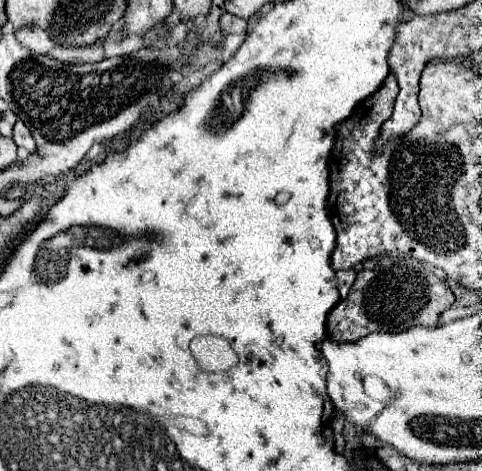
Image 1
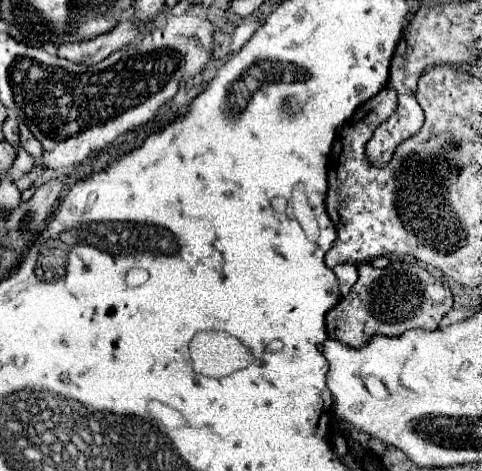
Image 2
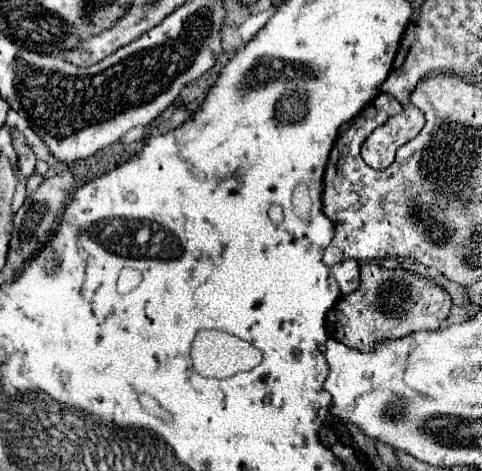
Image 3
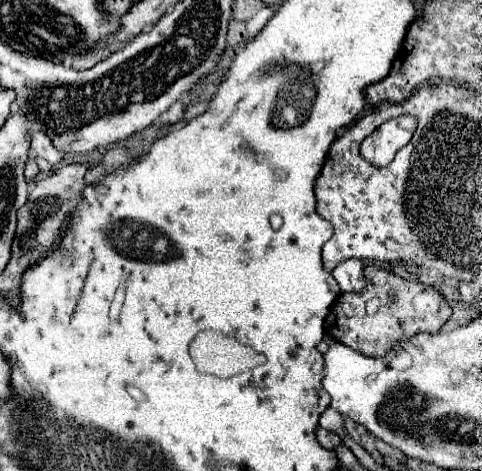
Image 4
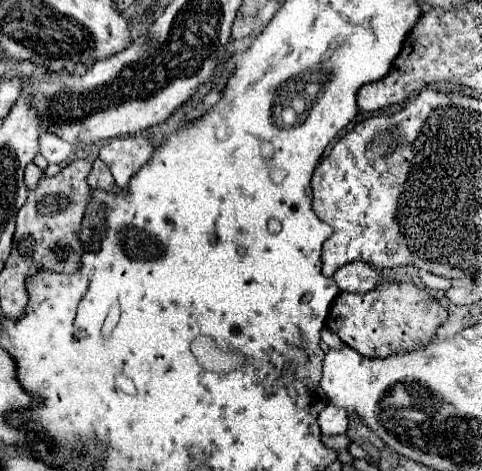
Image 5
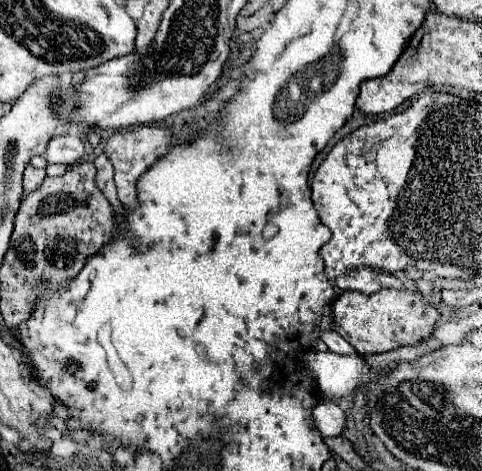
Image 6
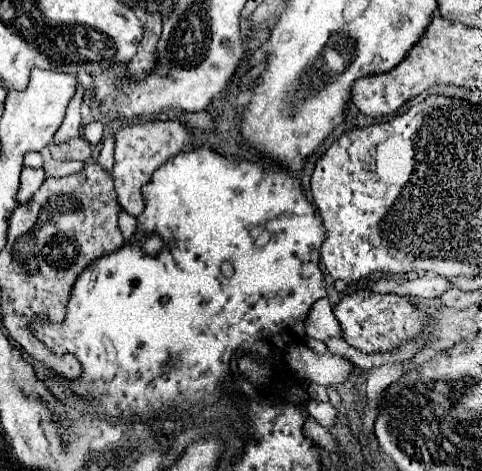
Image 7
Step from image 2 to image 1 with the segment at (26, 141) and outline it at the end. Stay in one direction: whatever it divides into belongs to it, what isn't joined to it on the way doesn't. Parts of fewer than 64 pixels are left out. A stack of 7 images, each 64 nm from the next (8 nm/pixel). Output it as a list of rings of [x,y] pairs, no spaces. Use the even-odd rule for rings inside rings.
[[[18,120],[18,122],[14,124],[12,140],[16,142],[16,146],[24,148],[26,152],[36,152],[36,142],[34,142],[34,138],[32,138],[32,134],[30,134],[28,126],[26,126],[22,120]]]

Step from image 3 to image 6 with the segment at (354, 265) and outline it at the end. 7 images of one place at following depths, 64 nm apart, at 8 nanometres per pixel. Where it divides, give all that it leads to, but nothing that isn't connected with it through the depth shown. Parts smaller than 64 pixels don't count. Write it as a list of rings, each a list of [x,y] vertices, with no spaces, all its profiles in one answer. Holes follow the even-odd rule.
[[[359,267],[346,272],[344,276],[338,276],[335,279],[335,284],[341,290],[348,289],[348,286],[355,286],[355,291],[360,291],[366,294],[373,294],[380,291],[382,288],[403,289],[402,282],[391,274],[378,273],[371,268]]]

